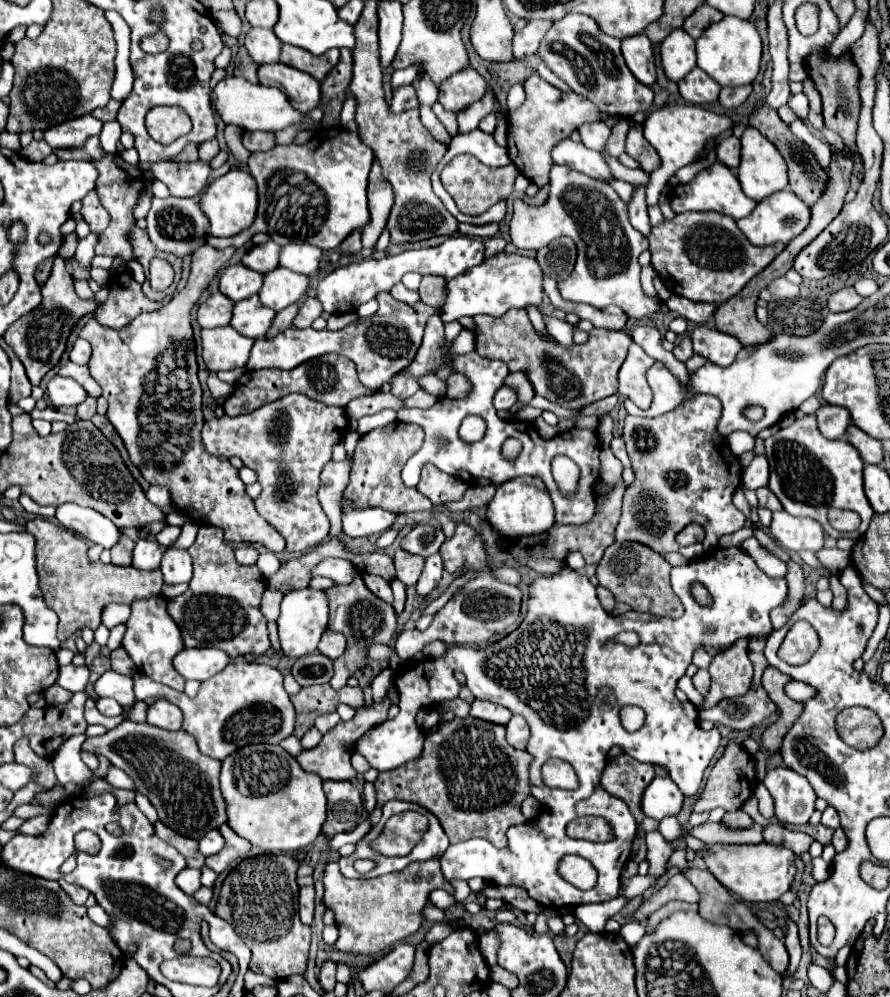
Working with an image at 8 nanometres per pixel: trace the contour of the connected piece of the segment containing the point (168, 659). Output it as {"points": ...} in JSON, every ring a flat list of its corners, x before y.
{"points":[[154,596,152,600,134,600,130,604,132,614,126,622,126,634,122,640,122,648,130,654,134,664,148,678,182,692,184,690,184,678,180,678,180,674,174,670,172,658,180,650,184,650,184,644,182,644,182,636,180,636,176,622,168,616,166,604,168,604,168,600,164,596]]}

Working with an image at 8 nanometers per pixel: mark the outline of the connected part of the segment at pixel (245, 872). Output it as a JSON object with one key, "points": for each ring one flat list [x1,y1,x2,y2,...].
{"points":[[262,854,242,860,224,880,216,916,230,922,244,944,252,950,250,970,256,974,284,980,306,972,310,926,304,926,298,916,298,862,288,854]]}

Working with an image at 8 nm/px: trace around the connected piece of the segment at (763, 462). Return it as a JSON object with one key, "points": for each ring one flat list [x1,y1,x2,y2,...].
{"points":[[756,456,752,464,742,474,742,484,750,490,762,488,768,484,768,460,766,456]]}

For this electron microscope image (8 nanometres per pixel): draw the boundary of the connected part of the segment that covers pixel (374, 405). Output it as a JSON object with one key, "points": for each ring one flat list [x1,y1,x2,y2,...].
{"points":[[378,392,378,394,366,394,360,398,354,398,352,402,348,402,346,406,346,414,354,420,366,416,366,414,376,414,382,408,394,408,394,410,402,410,404,402,396,396,392,396,390,392]]}

